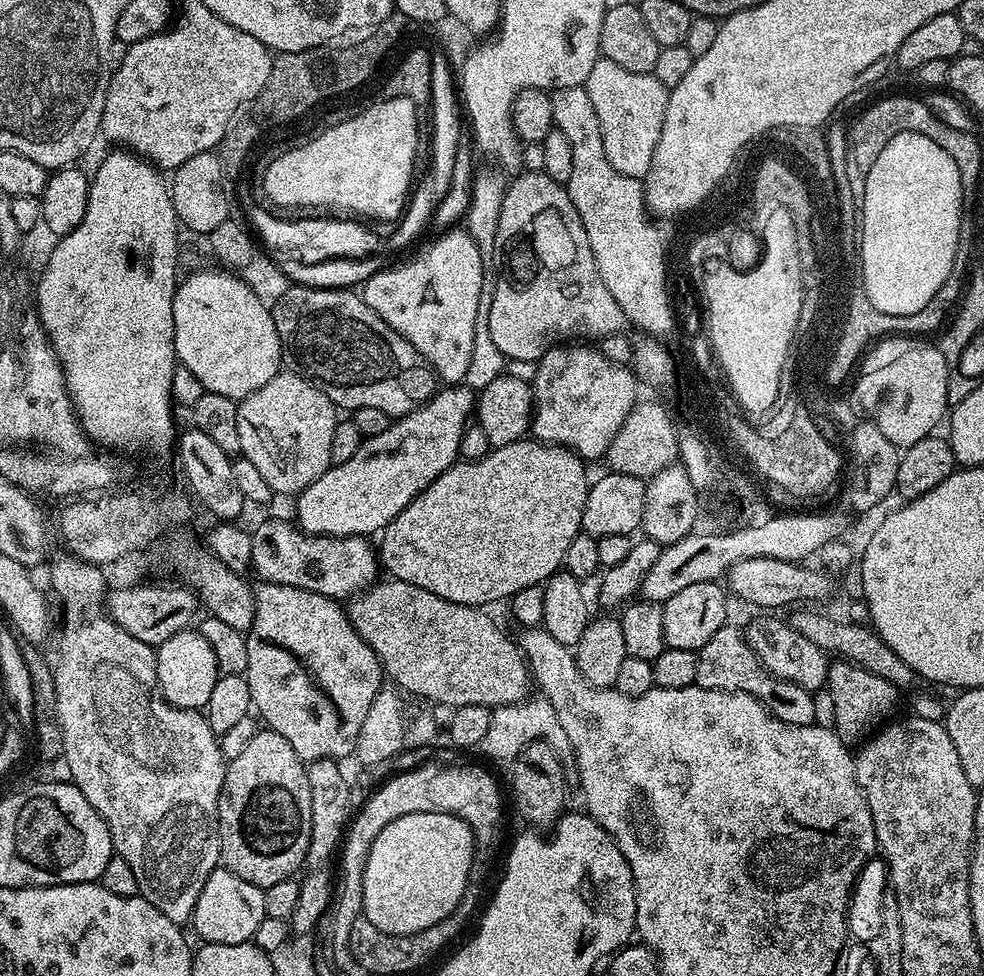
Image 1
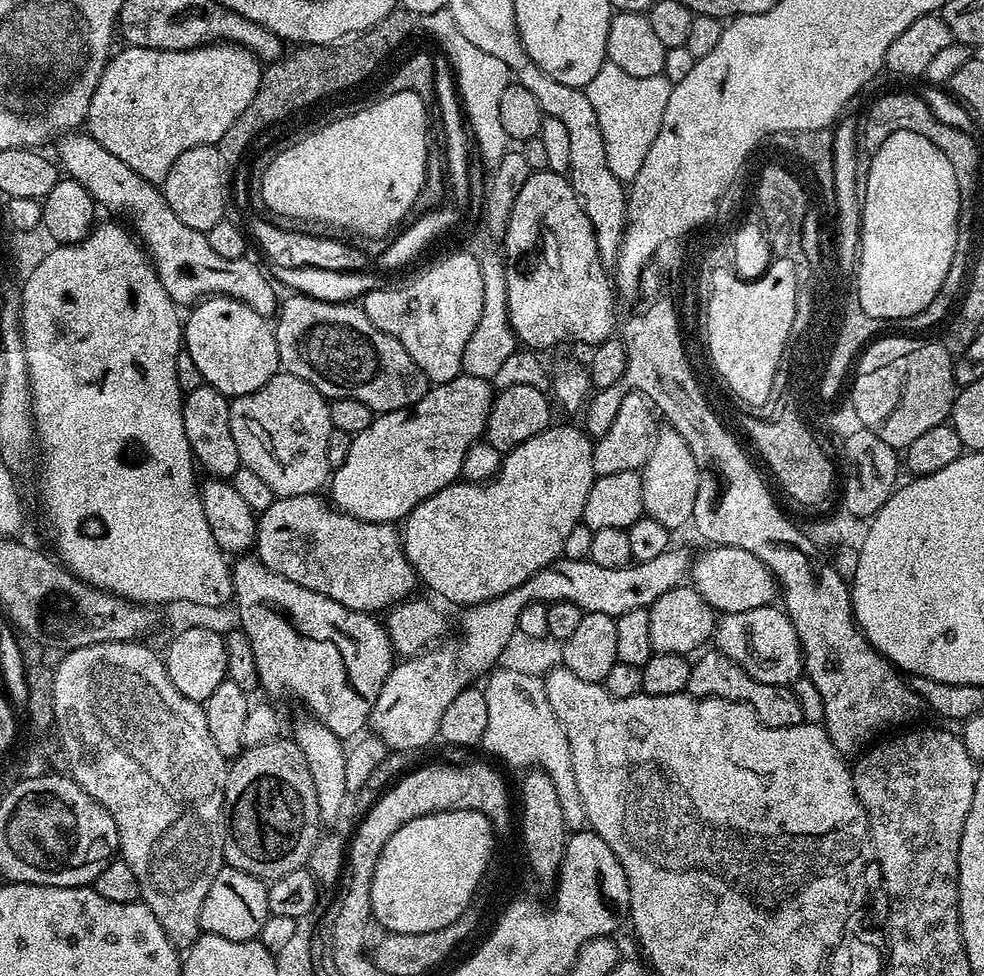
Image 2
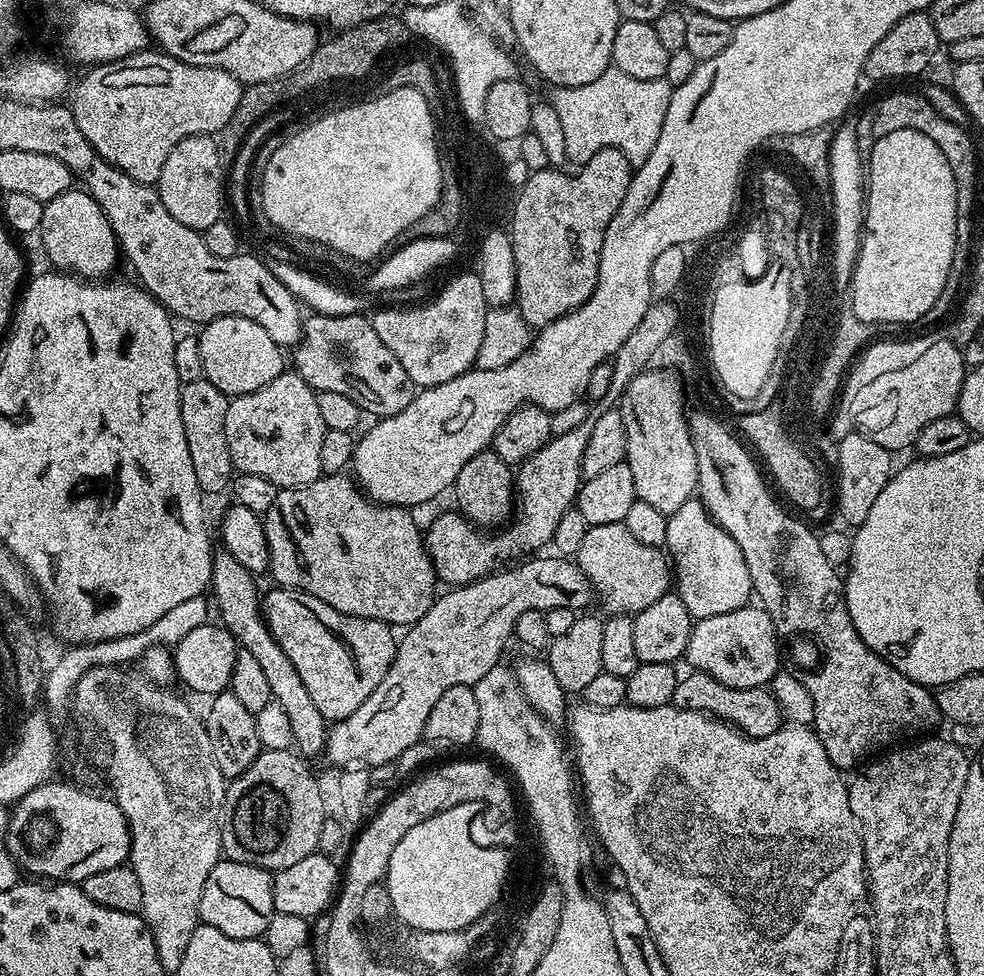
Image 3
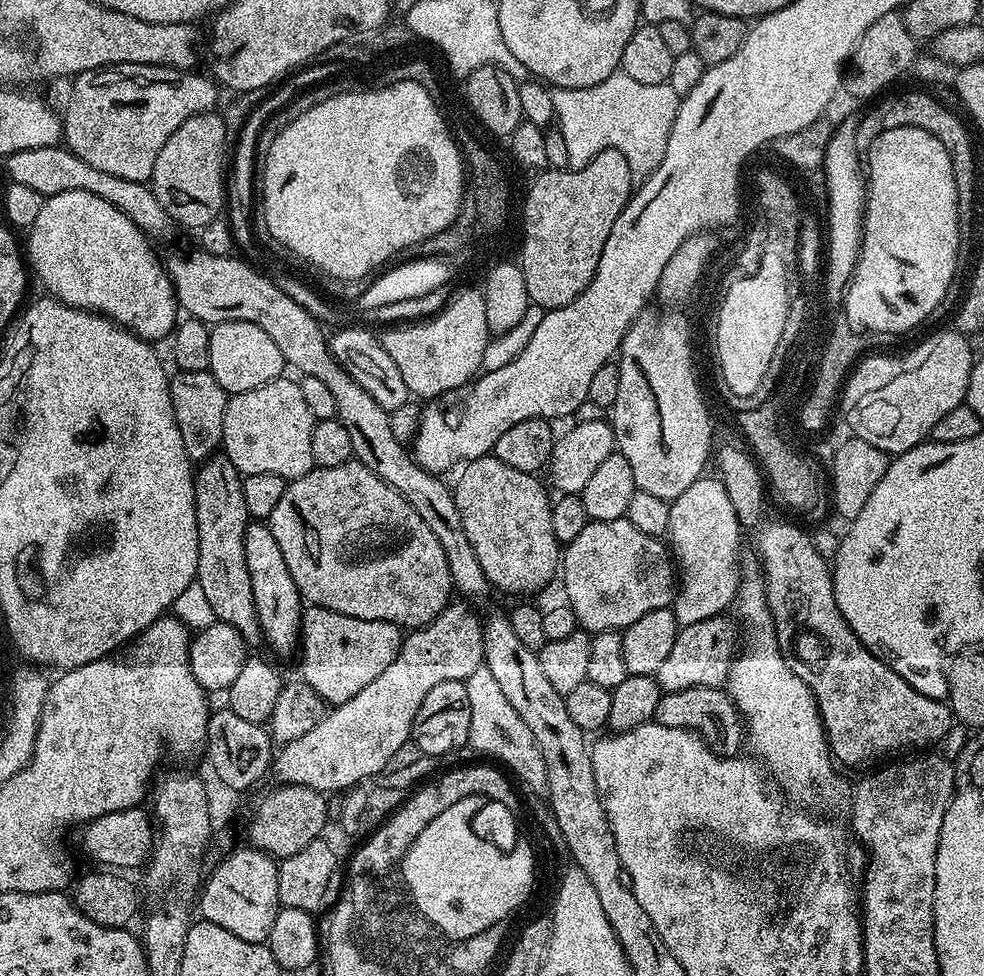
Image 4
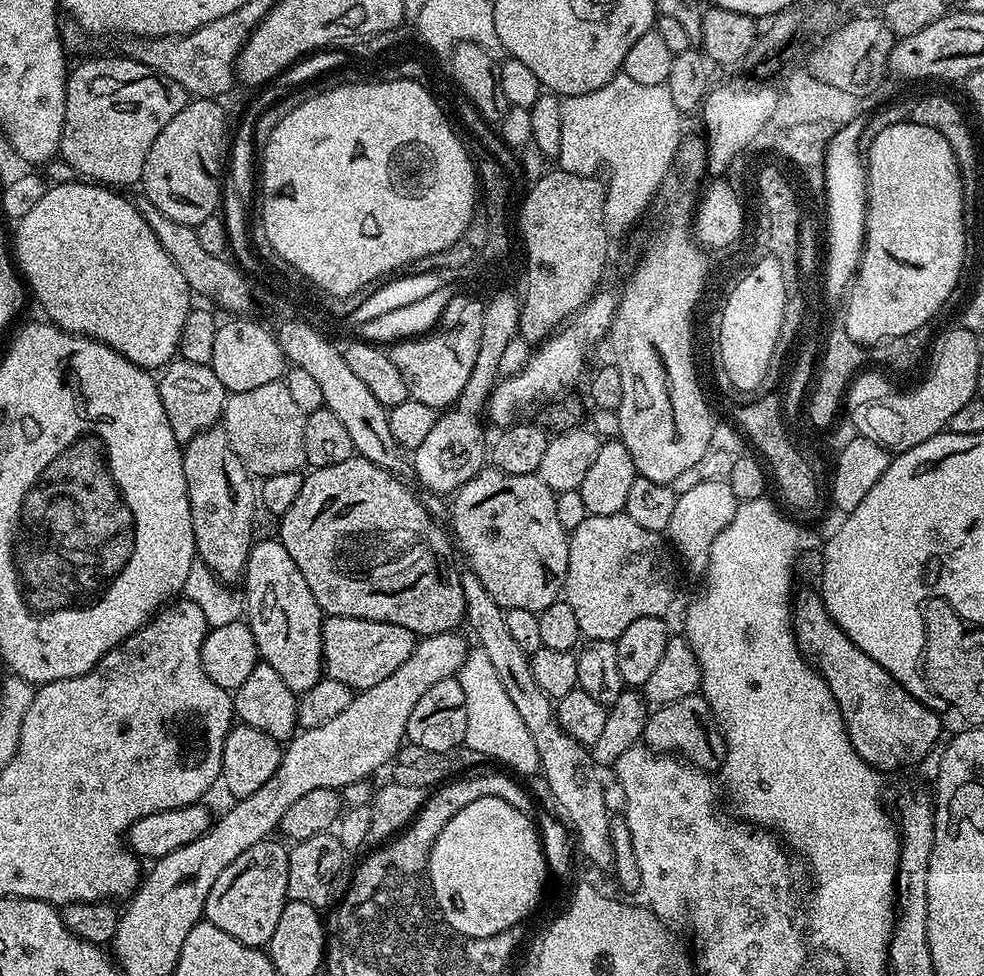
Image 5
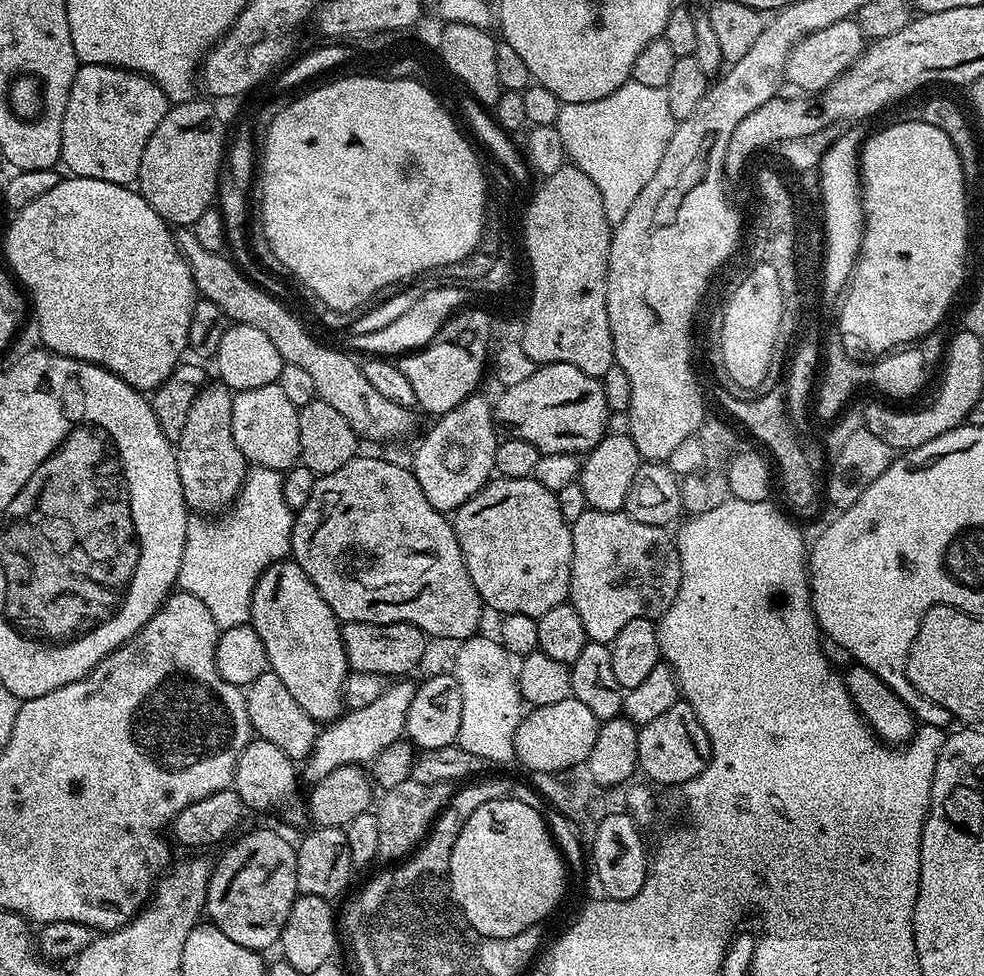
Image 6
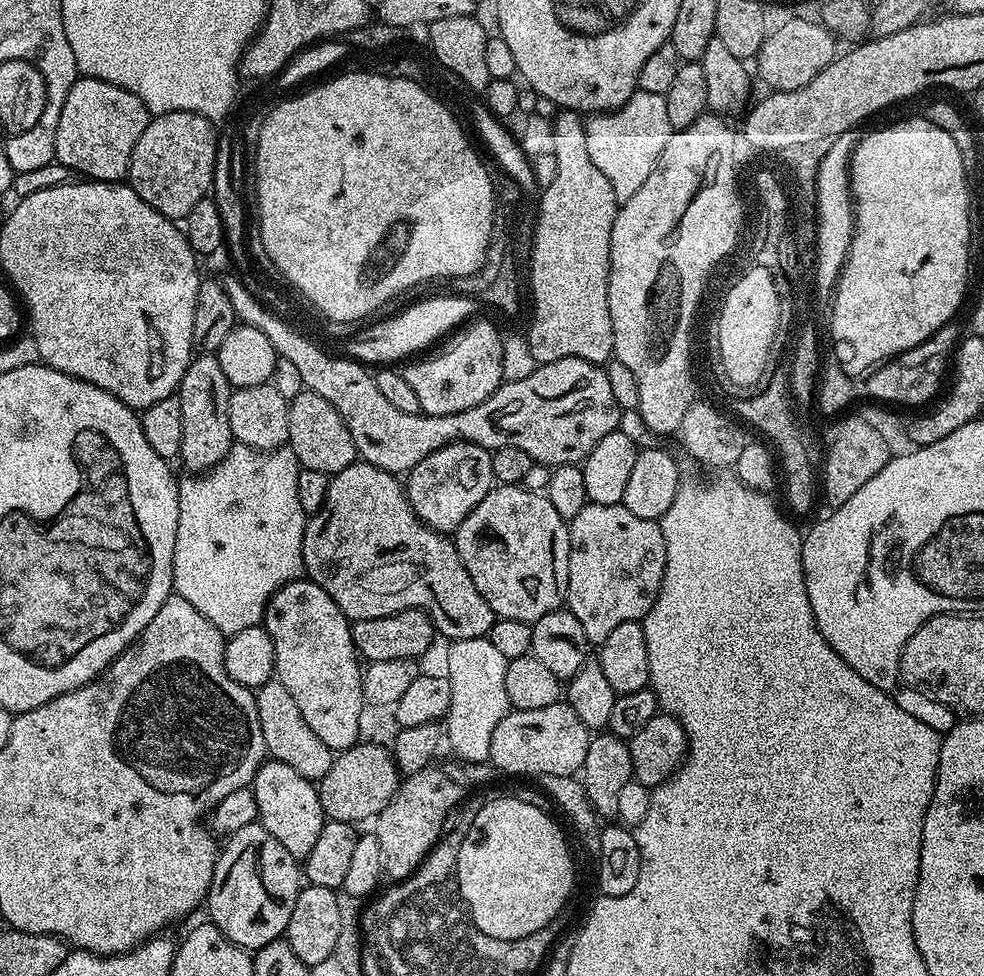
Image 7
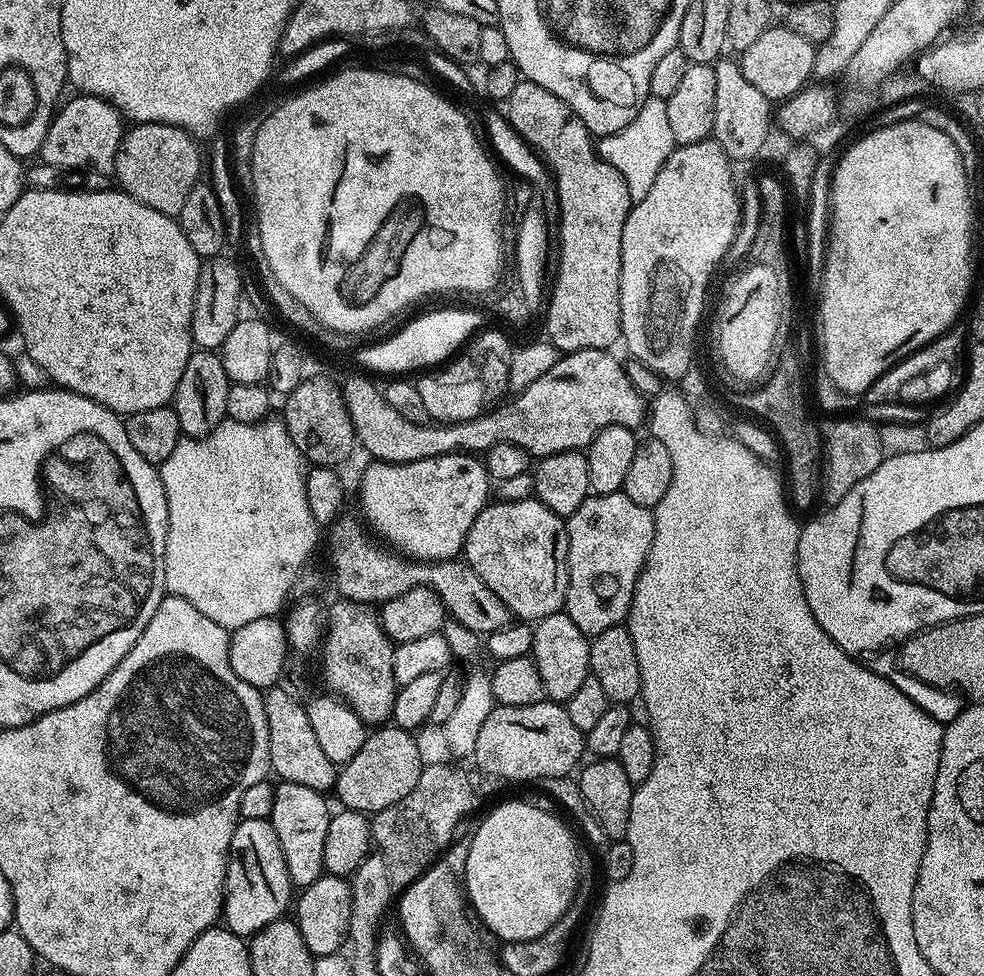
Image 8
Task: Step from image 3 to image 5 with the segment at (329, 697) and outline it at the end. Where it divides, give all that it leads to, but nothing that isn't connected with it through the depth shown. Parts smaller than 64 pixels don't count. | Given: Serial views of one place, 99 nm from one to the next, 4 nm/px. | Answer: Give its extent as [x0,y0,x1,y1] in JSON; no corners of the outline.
[322,616,416,690]

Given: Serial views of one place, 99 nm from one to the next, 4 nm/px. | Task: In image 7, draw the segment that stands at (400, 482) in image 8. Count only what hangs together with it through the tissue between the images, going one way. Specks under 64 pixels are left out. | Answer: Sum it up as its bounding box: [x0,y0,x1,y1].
[406,440,494,534]

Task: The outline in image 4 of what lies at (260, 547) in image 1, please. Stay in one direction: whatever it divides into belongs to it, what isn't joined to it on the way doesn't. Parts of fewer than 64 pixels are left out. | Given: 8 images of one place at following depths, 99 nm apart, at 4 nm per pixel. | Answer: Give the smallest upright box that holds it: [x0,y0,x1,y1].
[266,458,454,630]

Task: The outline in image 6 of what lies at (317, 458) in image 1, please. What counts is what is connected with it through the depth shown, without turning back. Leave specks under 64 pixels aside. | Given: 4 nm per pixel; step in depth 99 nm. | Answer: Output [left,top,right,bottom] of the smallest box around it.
[232,383,300,474]

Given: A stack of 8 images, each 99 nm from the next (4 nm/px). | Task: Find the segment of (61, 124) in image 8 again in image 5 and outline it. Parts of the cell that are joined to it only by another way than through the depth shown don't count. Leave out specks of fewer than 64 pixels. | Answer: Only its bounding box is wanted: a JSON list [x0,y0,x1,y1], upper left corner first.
[59,54,189,186]

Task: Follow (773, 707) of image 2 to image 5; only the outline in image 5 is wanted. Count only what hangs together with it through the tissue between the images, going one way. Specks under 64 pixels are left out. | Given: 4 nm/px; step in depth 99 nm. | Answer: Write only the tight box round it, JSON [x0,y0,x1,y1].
[642,694,726,774]

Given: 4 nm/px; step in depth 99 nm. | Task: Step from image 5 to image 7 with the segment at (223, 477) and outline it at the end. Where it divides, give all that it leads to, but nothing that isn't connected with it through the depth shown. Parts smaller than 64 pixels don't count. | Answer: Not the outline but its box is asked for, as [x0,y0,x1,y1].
[178,354,233,474]

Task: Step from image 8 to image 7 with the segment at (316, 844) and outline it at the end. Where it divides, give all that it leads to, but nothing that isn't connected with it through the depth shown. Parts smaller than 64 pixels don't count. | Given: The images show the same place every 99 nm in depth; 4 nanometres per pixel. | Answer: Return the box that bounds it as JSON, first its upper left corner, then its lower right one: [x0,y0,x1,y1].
[250,758,326,862]

